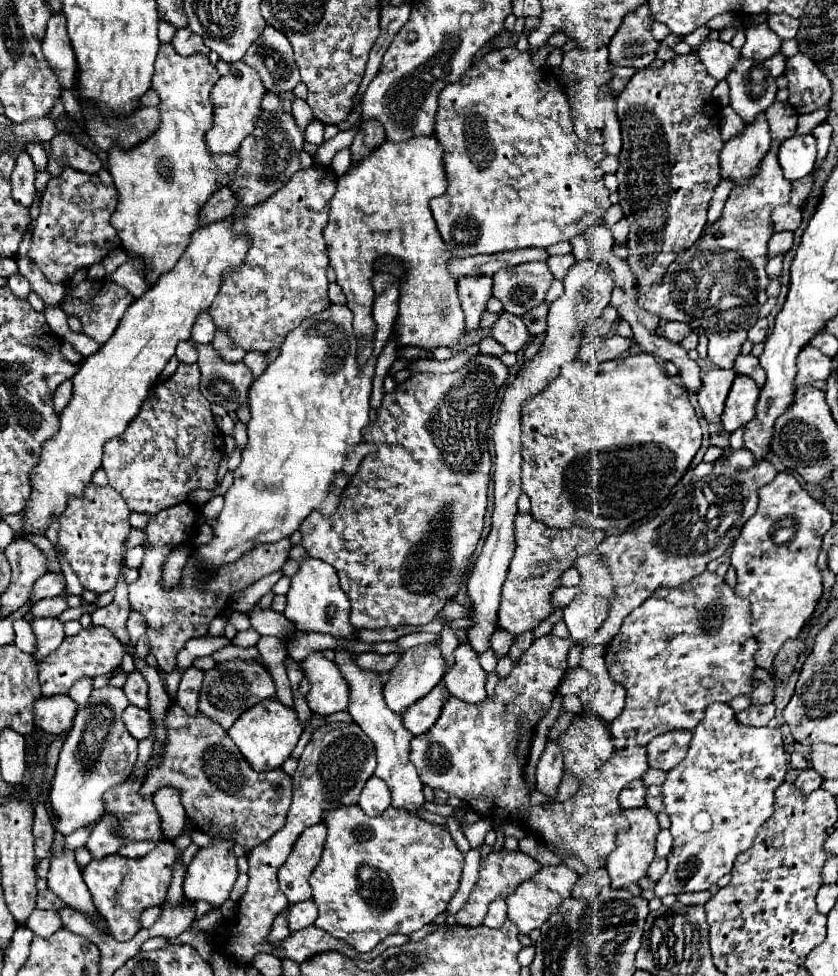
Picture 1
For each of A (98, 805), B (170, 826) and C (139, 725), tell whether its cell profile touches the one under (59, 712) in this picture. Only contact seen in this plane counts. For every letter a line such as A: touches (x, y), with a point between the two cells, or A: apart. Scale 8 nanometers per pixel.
A: touches (72, 721)
B: apart
C: apart

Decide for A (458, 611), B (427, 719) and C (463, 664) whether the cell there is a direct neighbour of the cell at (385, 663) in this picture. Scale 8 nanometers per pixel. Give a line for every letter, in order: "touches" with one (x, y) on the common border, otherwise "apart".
A: apart
B: apart
C: apart

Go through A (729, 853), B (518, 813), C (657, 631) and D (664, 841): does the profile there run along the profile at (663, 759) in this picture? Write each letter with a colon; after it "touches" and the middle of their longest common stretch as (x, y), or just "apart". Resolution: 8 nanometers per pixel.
A: touches (686, 752)
B: touches (647, 757)
C: touches (667, 732)
D: apart

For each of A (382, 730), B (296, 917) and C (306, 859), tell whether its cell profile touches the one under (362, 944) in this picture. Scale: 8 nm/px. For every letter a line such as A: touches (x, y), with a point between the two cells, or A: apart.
A: touches (403, 808)
B: touches (317, 910)
C: touches (319, 859)

